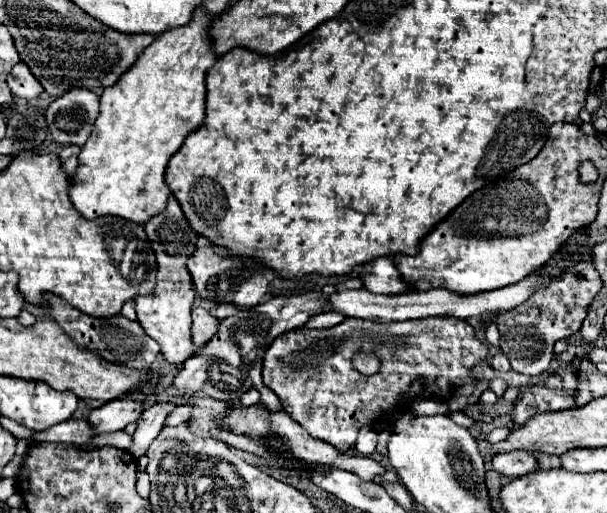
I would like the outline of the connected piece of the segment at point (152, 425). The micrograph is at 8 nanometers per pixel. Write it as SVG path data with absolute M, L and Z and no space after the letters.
M149 407L143 411L141 419L137 421L137 429L133 433L133 443L127 449L135 459L139 459L147 453L151 441L163 429L163 423L165 423L169 411L173 411L173 407Z

